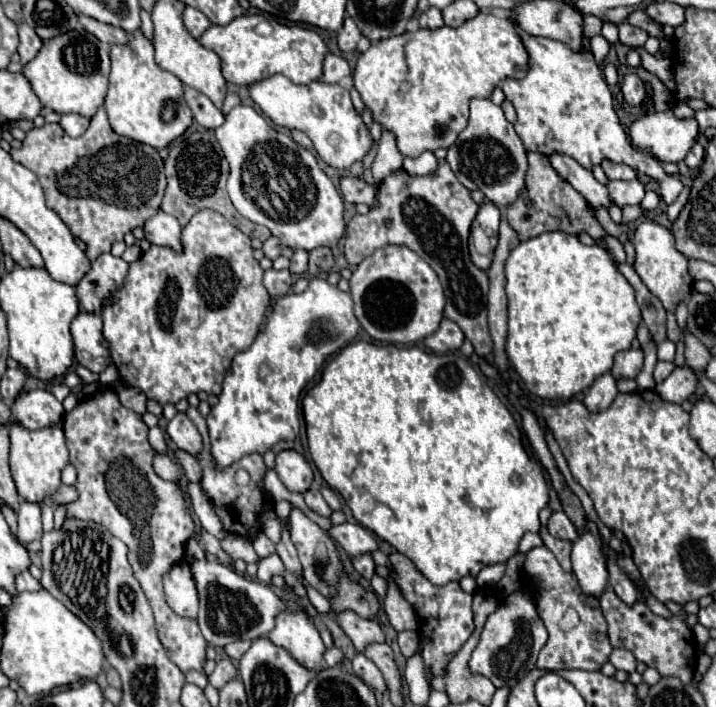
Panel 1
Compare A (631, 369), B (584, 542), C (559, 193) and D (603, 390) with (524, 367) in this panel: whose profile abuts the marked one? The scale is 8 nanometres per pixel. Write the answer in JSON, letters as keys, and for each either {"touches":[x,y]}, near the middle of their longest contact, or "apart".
{"A":{"touches":[615,355]},"B":"apart","C":{"touches":[550,231]},"D":{"touches":[594,380]}}

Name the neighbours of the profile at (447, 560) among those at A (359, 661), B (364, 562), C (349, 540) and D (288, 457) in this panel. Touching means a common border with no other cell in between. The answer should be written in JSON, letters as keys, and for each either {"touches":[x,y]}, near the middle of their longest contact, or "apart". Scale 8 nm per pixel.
{"A":"apart","B":"apart","C":{"touches":[366,528]},"D":{"touches":[313,467]}}

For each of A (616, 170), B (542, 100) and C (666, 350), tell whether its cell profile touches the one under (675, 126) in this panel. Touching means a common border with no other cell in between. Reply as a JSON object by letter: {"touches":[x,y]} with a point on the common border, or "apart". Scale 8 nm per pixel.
{"A":"apart","B":{"touches":[635,146]},"C":"apart"}

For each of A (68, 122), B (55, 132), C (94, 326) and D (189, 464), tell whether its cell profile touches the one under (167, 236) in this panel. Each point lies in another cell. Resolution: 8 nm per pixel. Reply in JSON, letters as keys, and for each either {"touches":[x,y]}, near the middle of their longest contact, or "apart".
{"A":"apart","B":{"touches":[149,217]},"C":"apart","D":"apart"}

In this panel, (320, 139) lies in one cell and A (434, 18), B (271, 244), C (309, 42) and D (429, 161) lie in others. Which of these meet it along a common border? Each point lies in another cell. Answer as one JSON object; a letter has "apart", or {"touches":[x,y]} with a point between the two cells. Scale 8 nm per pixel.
{"A":"apart","B":"apart","C":{"touches":[285,76]},"D":"apart"}

